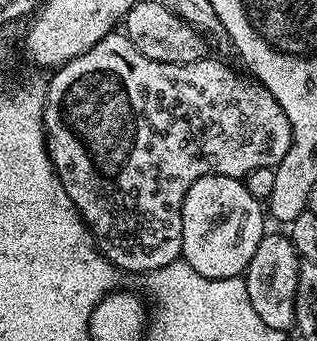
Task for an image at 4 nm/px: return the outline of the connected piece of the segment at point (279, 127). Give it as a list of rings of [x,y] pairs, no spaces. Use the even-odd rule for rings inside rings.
[[[112,33],[101,37],[88,51],[64,63],[52,75],[55,76],[52,77],[51,84],[46,84],[43,101],[43,133],[47,152],[51,154],[51,164],[55,167],[65,193],[69,193],[73,205],[79,211],[79,216],[83,218],[92,237],[95,238],[95,245],[99,248],[99,252],[123,273],[156,271],[180,258],[183,250],[181,230],[183,198],[193,181],[206,175],[228,175],[234,179],[243,179],[253,169],[274,168],[291,148],[289,117],[285,117],[273,93],[269,93],[261,84],[256,83],[254,78],[242,79],[237,72],[230,71],[225,64],[218,63],[210,57],[204,57],[192,63],[153,61],[145,57],[145,53],[141,53],[141,49],[137,49],[133,41],[127,39],[126,34]]]

